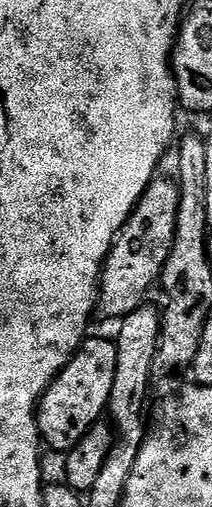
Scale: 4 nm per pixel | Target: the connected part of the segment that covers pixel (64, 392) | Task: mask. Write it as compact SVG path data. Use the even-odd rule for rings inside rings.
M86 336L75 356L47 387L37 404L37 431L48 448L68 453L93 425L106 416L111 387L117 374L117 342L105 337Z

